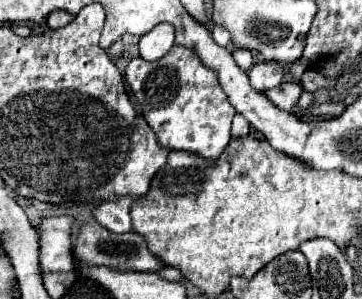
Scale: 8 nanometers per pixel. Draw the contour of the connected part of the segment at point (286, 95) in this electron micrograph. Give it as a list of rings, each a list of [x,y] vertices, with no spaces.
[[[283,82],[283,84],[277,86],[277,88],[265,90],[265,96],[267,96],[277,108],[281,108],[281,110],[291,110],[291,108],[297,104],[301,92],[303,92],[303,88],[301,88],[299,84],[295,84],[295,82]]]

